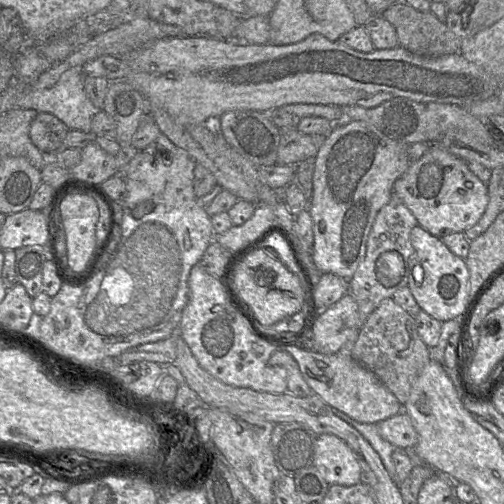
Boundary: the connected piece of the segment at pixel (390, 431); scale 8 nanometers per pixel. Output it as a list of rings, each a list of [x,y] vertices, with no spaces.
[[[404,411],[377,423],[377,429],[381,437],[396,448],[414,448],[418,442],[411,418]]]

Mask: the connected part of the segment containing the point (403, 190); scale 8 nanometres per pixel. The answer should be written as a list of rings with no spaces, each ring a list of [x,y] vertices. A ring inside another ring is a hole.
[[[431,144],[418,160],[411,161],[407,170],[394,182],[393,193],[399,196],[417,219],[418,225],[436,237],[464,232],[474,226],[484,214],[488,201],[487,184],[467,166],[467,162],[438,144]]]

